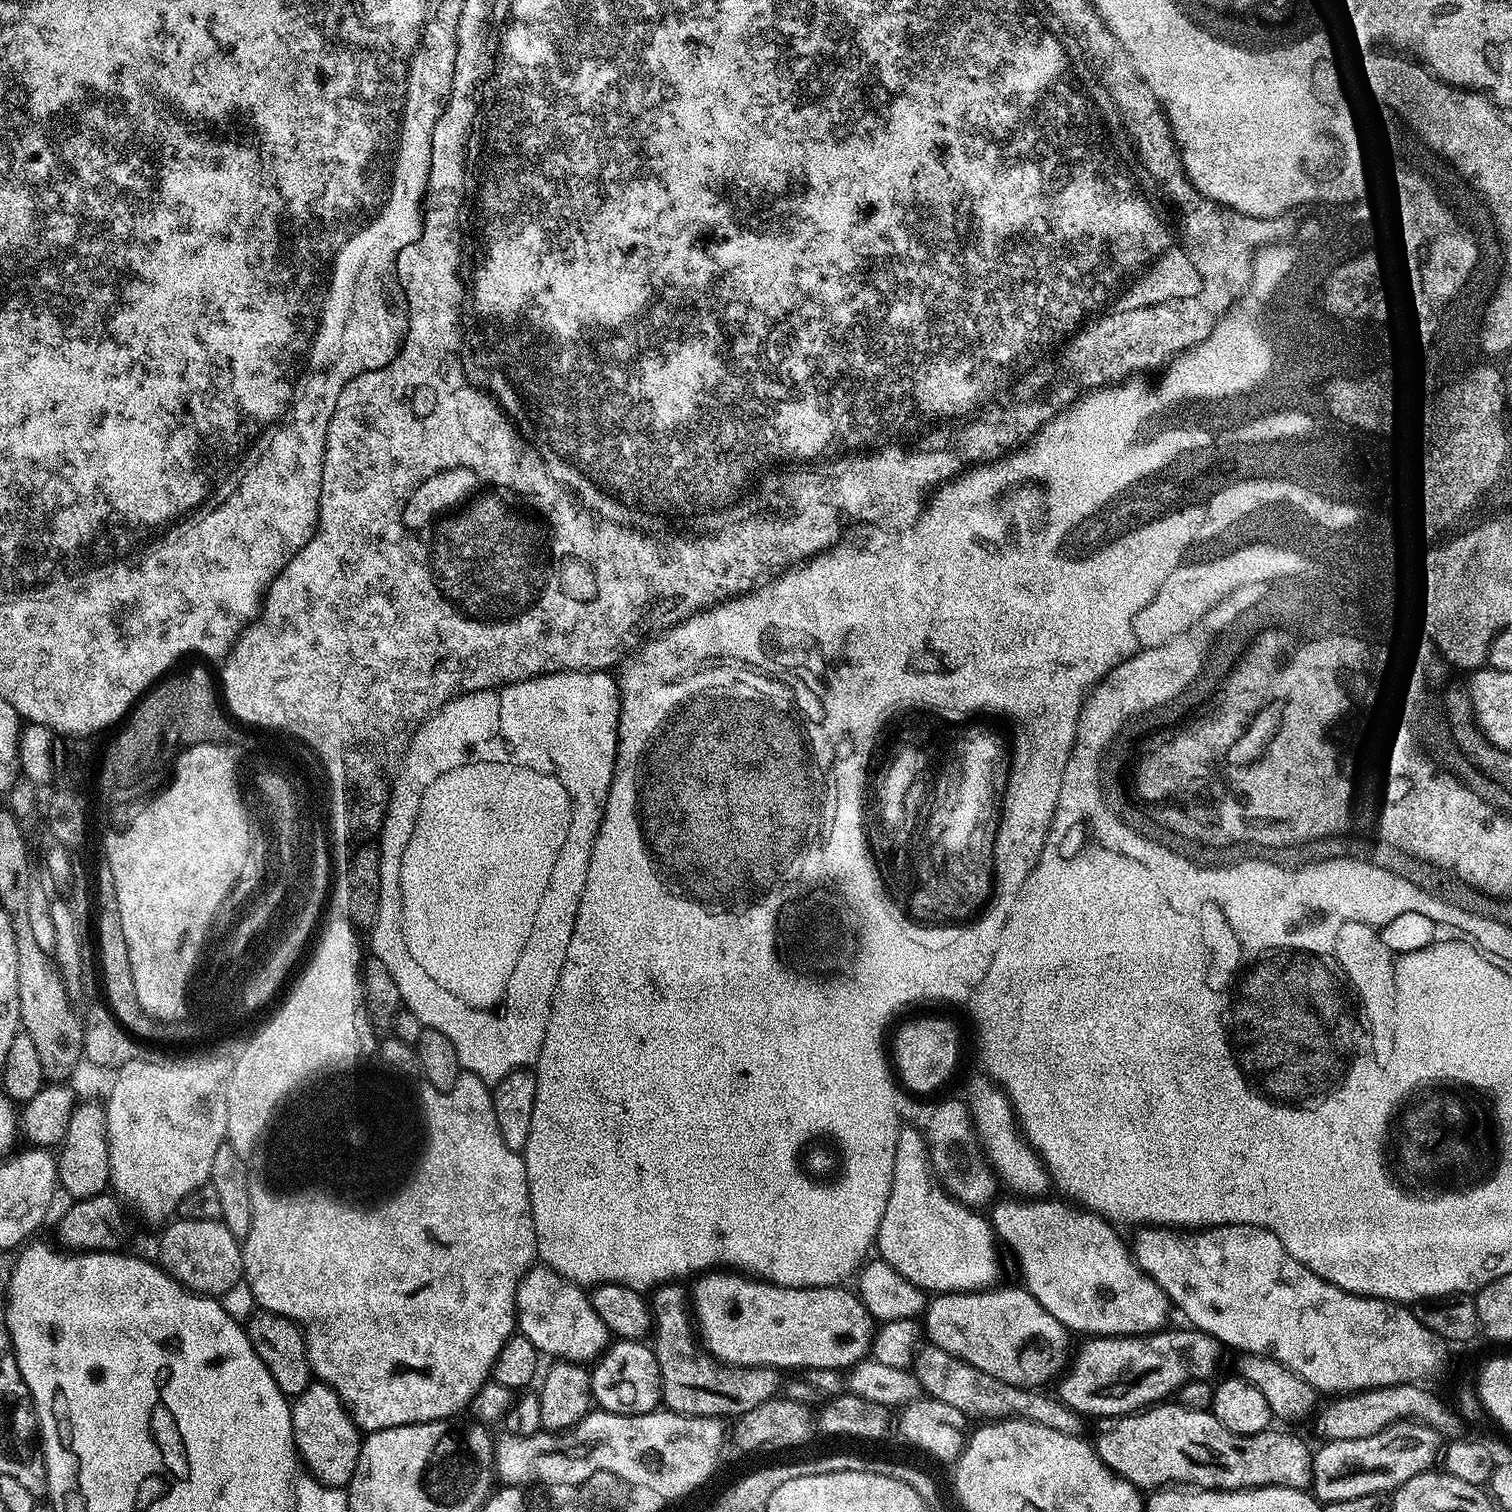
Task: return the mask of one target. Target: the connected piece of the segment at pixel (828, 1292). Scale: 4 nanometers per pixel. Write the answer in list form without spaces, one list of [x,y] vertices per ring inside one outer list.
[[[712,1270],[701,1275],[694,1288],[694,1316],[698,1321],[698,1332],[702,1337],[702,1343],[717,1360],[729,1365],[742,1368],[767,1368],[777,1370],[792,1368],[788,1370],[803,1370],[805,1368],[839,1368],[841,1370],[851,1369],[853,1365],[859,1363],[869,1355],[872,1347],[874,1335],[874,1321],[872,1315],[866,1310],[866,1306],[860,1301],[859,1295],[855,1291],[847,1292],[847,1287],[833,1286],[830,1288],[787,1288],[770,1284],[763,1280],[749,1278],[744,1274],[733,1274],[728,1270]]]

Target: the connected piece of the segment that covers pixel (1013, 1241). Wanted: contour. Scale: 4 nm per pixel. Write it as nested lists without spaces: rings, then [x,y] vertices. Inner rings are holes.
[[[1016,1198],[1008,1199],[1012,1200],[1006,1201],[1005,1204],[998,1204],[996,1202],[991,1205],[990,1211],[992,1210],[992,1216],[990,1215],[990,1225],[992,1231],[996,1233],[1003,1243],[1005,1240],[1008,1243],[1009,1250],[1016,1255],[1016,1260],[1020,1263],[1020,1272],[1024,1275],[1024,1280],[1022,1280],[1023,1287],[1027,1288],[1030,1294],[1034,1294],[1034,1298],[1038,1298],[1038,1302],[1042,1302],[1042,1306],[1046,1306],[1046,1310],[1050,1310],[1050,1314],[1054,1314],[1054,1318],[1058,1318],[1058,1322],[1062,1322],[1062,1326],[1066,1326],[1069,1333],[1085,1332],[1083,1335],[1088,1338],[1093,1336],[1146,1336],[1153,1332],[1161,1331],[1167,1325],[1164,1323],[1168,1320],[1168,1308],[1170,1312],[1168,1296],[1158,1286],[1158,1282],[1152,1276],[1148,1276],[1136,1264],[1135,1255],[1130,1251],[1129,1245],[1128,1248],[1124,1245],[1123,1238],[1115,1232],[1117,1229],[1109,1221],[1105,1220],[1104,1217],[1079,1206],[1073,1206],[1060,1198],[1055,1198],[1056,1200],[1034,1198],[1029,1202],[1021,1202]]]

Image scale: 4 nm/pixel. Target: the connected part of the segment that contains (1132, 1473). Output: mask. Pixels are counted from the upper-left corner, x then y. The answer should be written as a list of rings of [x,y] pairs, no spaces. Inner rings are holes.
[[[1161,1402],[1130,1416],[1115,1417],[1094,1440],[1102,1462],[1141,1490],[1160,1490],[1165,1486],[1191,1486],[1196,1490],[1238,1492],[1242,1488],[1307,1489],[1312,1482],[1313,1453],[1296,1436],[1269,1430],[1258,1434],[1234,1434],[1218,1422],[1211,1411],[1184,1409],[1177,1402]]]

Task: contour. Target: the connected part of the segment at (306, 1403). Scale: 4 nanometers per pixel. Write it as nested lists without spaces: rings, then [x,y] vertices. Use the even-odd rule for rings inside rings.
[[[309,1383],[300,1396],[291,1401],[292,1406],[292,1437],[296,1443],[296,1455],[299,1463],[306,1467],[307,1475],[320,1484],[330,1488],[347,1489],[350,1478],[354,1474],[354,1466],[358,1466],[358,1454],[362,1443],[362,1433],[344,1408],[338,1394],[328,1384]]]

